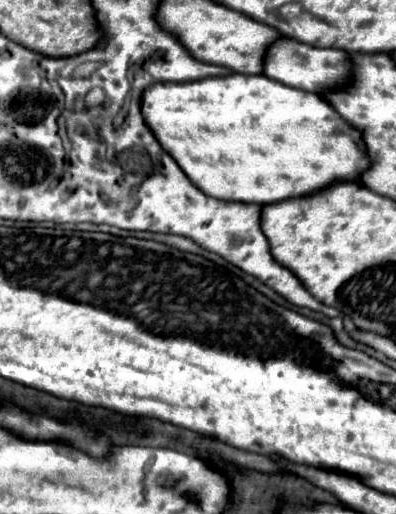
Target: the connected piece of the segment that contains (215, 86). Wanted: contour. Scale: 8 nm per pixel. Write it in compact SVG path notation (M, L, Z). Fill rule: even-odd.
M230 74L230 76L216 76L216 78L206 78L198 80L194 84L166 84L158 82L148 88L148 92L142 96L142 116L146 126L152 130L160 146L178 162L178 166L186 172L186 176L192 180L196 188L200 188L204 194L212 198L222 198L222 200L236 200L236 202L254 202L260 206L280 202L286 198L296 198L296 196L308 196L324 186L328 186L334 180L356 180L360 178L362 170L368 166L368 158L364 156L364 146L360 146L360 134L350 128L338 114L336 110L322 100L318 94L304 92L304 90L294 90L282 82L270 80L264 74L254 74L254 76L242 76L242 74Z

